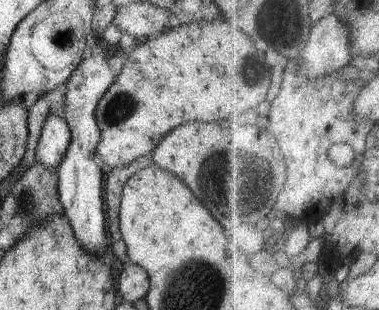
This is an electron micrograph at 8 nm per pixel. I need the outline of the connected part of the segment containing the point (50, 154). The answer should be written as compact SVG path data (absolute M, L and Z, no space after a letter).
M49 113L43 123L35 149L36 161L56 170L72 139L70 128L63 117Z

